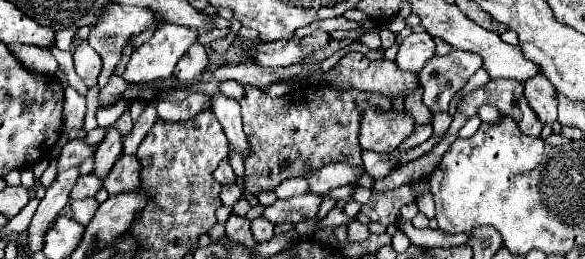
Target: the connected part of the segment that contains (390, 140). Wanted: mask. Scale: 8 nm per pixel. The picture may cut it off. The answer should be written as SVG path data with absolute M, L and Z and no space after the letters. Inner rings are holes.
M367 103L361 113L359 143L363 149L371 149L375 153L395 151L411 135L413 127L415 121L403 111L379 111L377 105Z

